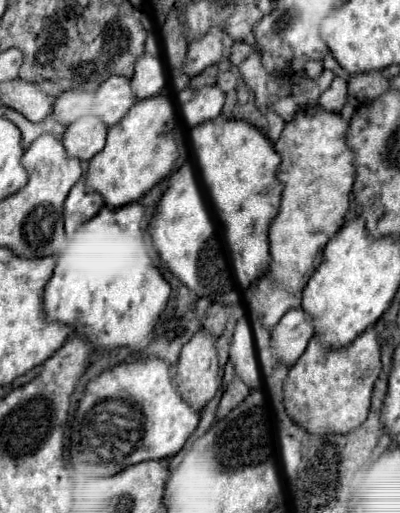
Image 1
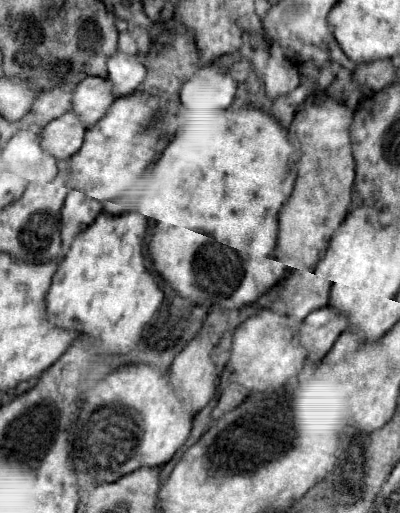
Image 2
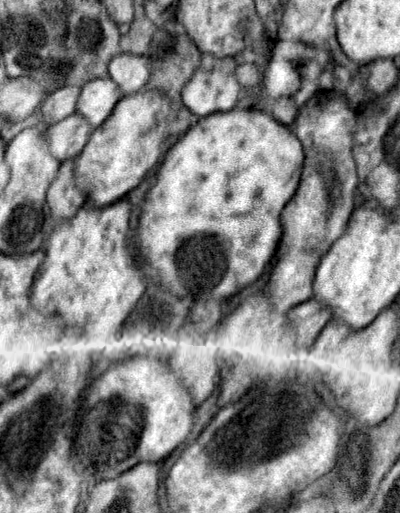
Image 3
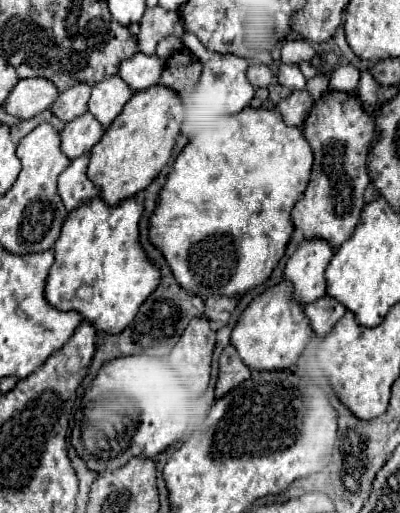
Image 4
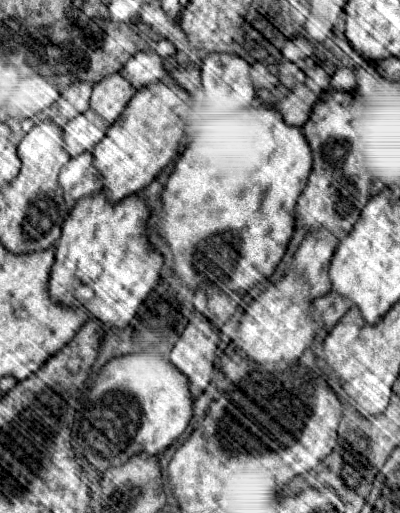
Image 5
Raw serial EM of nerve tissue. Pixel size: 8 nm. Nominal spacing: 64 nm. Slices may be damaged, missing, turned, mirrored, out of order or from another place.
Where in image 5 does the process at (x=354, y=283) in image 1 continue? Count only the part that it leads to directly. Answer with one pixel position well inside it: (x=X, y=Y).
(x=377, y=265)

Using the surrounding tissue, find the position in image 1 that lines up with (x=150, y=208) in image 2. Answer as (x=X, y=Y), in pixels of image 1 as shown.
(x=176, y=207)

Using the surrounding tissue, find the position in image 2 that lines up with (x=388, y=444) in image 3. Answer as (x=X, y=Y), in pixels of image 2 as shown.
(x=389, y=447)

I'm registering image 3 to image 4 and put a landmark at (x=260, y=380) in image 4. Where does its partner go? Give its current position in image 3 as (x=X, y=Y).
(x=269, y=380)

